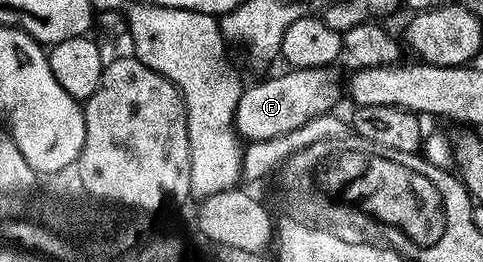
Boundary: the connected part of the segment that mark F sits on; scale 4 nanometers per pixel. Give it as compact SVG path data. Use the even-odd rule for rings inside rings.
M335 68L294 69L268 77L257 85L250 84L243 90L235 113L235 130L245 142L274 139L274 135L286 135L310 119L332 113L342 97L342 81L336 78Z

